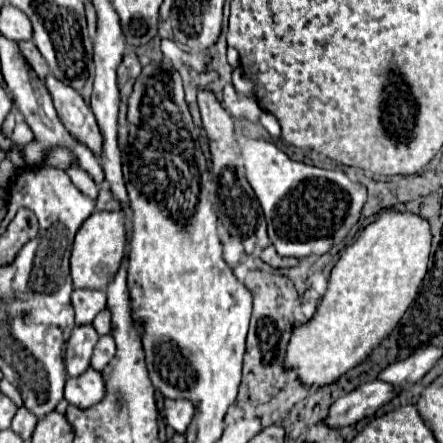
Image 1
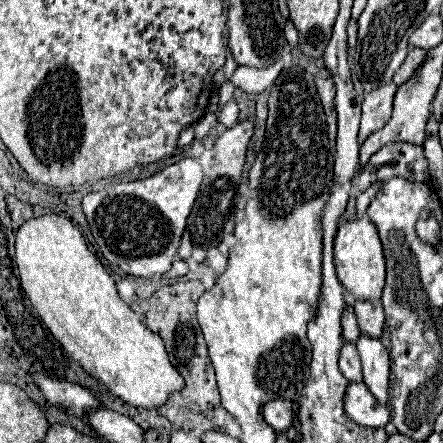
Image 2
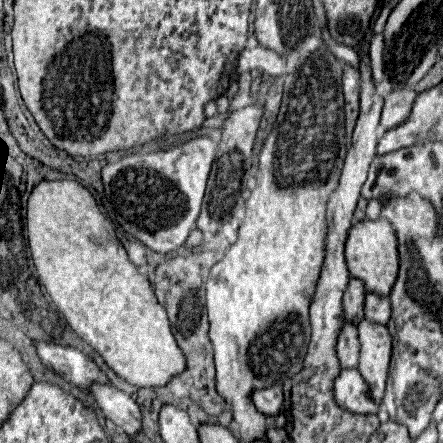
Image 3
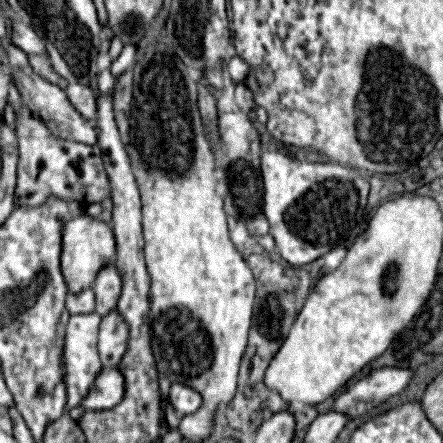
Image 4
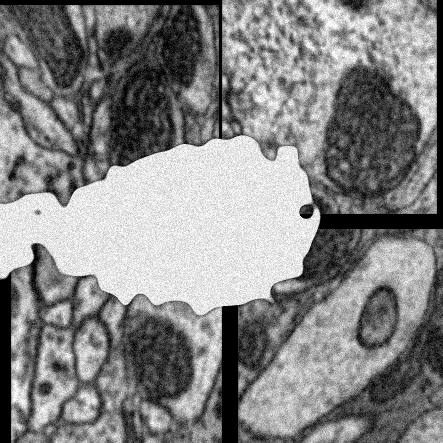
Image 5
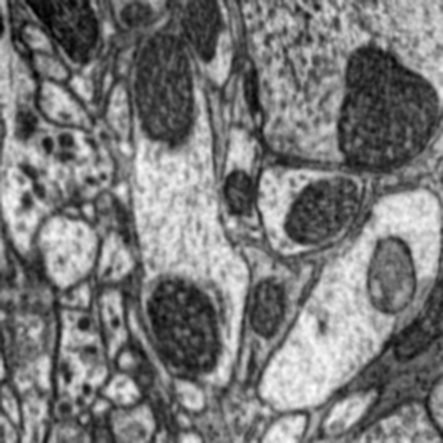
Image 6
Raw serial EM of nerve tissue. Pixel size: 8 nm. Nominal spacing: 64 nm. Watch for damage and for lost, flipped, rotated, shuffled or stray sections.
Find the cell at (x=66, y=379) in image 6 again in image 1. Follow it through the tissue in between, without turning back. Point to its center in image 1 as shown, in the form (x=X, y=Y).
(x=83, y=341)

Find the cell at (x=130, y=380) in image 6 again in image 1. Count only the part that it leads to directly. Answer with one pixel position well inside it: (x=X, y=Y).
(x=88, y=389)

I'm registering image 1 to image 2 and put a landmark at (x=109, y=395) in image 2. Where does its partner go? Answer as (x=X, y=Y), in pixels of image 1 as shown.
(x=353, y=378)

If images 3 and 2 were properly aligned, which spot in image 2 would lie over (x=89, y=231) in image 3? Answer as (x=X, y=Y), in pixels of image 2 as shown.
(x=74, y=261)

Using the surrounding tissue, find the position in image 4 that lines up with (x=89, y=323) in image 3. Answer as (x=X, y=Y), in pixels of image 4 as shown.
(x=368, y=341)

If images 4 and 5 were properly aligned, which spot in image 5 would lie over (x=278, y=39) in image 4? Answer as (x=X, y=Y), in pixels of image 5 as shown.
(x=260, y=56)

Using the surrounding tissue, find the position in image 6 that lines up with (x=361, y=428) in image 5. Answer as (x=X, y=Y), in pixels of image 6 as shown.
(x=387, y=389)

